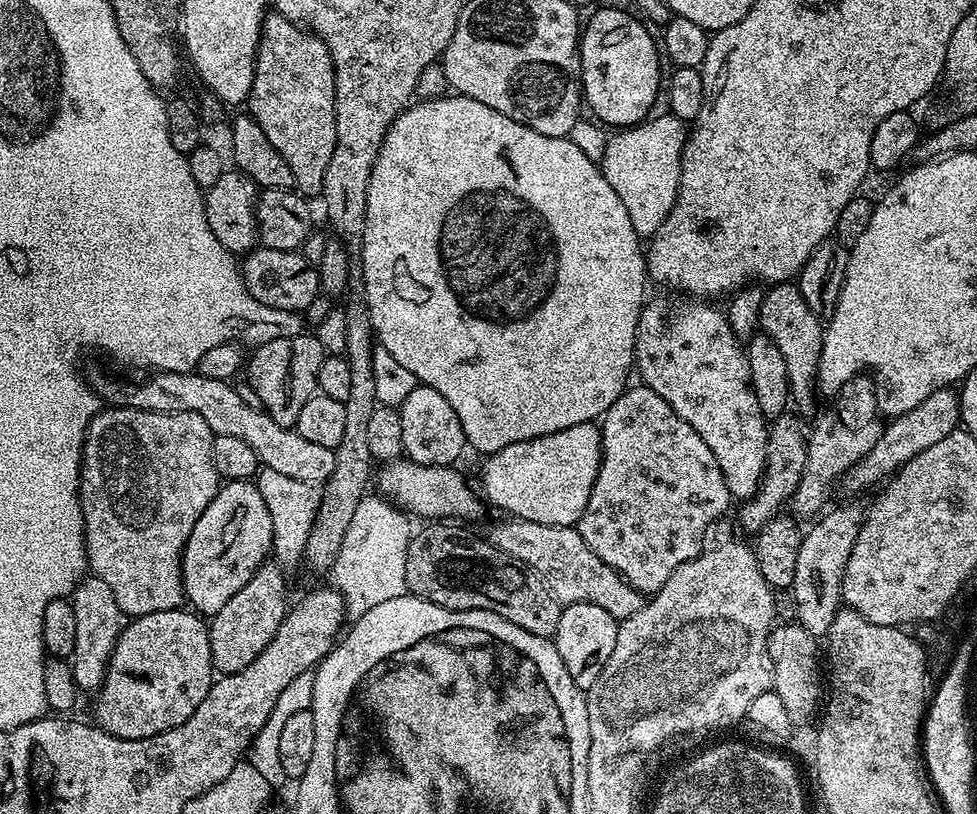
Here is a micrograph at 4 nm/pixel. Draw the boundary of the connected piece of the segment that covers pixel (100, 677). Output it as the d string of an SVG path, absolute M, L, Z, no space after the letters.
M91 574L85 575L79 586L74 589L70 603L74 610L74 650L70 657L74 670L74 682L81 693L92 694L104 685L108 663L124 629L126 617L122 606L118 606L110 586L106 586L106 582L102 582Z

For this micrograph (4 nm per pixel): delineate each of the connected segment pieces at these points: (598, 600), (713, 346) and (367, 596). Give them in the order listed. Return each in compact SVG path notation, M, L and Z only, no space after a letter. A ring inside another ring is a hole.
M516 517L504 518L491 526L486 538L493 549L505 557L527 566L550 590L553 598L563 605L589 602L616 618L617 621L636 613L645 603L643 593L608 566L583 541L577 527L550 526Z
M664 294L668 296L656 296L645 303L644 309L640 311L640 321L638 322L638 330L636 331L636 350L634 353L634 368L642 379L643 387L654 390L654 394L658 394L662 398L666 398L666 402L674 410L674 414L678 414L678 418L682 418L686 422L690 422L690 426L694 426L694 434L698 434L698 438L702 438L702 442L706 442L706 446L710 446L710 454L714 454L714 458L718 458L718 466L722 470L722 478L726 478L726 486L728 487L729 497L733 501L745 502L751 499L757 491L760 490L760 481L764 476L764 467L767 465L767 444L769 434L769 421L764 418L762 410L759 409L758 400L751 386L750 366L748 365L748 354L745 345L739 336L736 336L727 315L723 311L720 312L715 308L715 303L705 302L700 298L693 298L687 294Z
M366 494L362 502L358 502L358 510L354 510L350 527L346 529L346 538L342 538L342 550L338 550L338 558L330 569L331 583L337 589L364 588L363 610L374 610L381 602L390 602L390 598L398 598L408 592L406 582L406 554L408 544L413 538L414 527L409 513L399 509L395 504L389 502L383 495Z

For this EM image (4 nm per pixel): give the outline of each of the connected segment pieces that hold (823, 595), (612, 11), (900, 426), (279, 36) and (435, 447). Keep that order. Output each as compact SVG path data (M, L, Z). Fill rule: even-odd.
M844 504L833 512L825 511L813 523L817 524L802 535L802 546L798 546L798 570L794 570L790 595L796 603L795 623L815 638L827 637L834 618L840 613L846 562L850 562L850 554L854 550L862 521L862 508L856 504Z
M600 8L583 25L578 49L587 111L589 108L601 125L617 124L615 127L620 130L641 123L653 111L656 95L662 92L662 52L657 37L655 40L648 33L647 23L637 20L620 8Z
M943 388L930 394L930 398L914 406L914 410L885 423L882 438L878 438L874 450L870 450L866 458L862 458L854 467L848 469L842 484L852 492L860 492L863 488L872 488L876 483L879 485L887 481L903 464L910 462L910 458L922 454L922 450L934 446L934 442L942 442L946 434L957 431L961 424L960 398L952 388Z
M279 14L265 15L264 24L260 27L260 44L256 48L256 65L254 66L254 80L252 89L246 101L246 112L254 118L254 122L258 122L258 126L262 126L262 134L266 134L266 138L270 142L270 146L274 146L274 150L278 150L278 154L282 154L282 158L286 158L286 166L290 166L290 170L296 175L296 188L299 189L305 197L319 197L324 190L324 179L326 178L326 166L330 162L330 154L334 154L334 142L336 141L336 68L332 64L332 55L324 41L311 30L305 30L295 20L287 20Z
M420 384L414 390L410 390L406 402L402 402L399 409L402 418L403 455L407 459L422 466L446 468L455 465L455 460L466 452L462 422L458 422L458 414L454 414L450 402L446 402L446 398L438 394L438 390Z

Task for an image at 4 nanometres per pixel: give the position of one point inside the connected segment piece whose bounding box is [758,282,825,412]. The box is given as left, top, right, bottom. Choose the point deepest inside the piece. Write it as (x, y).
(799, 334)

